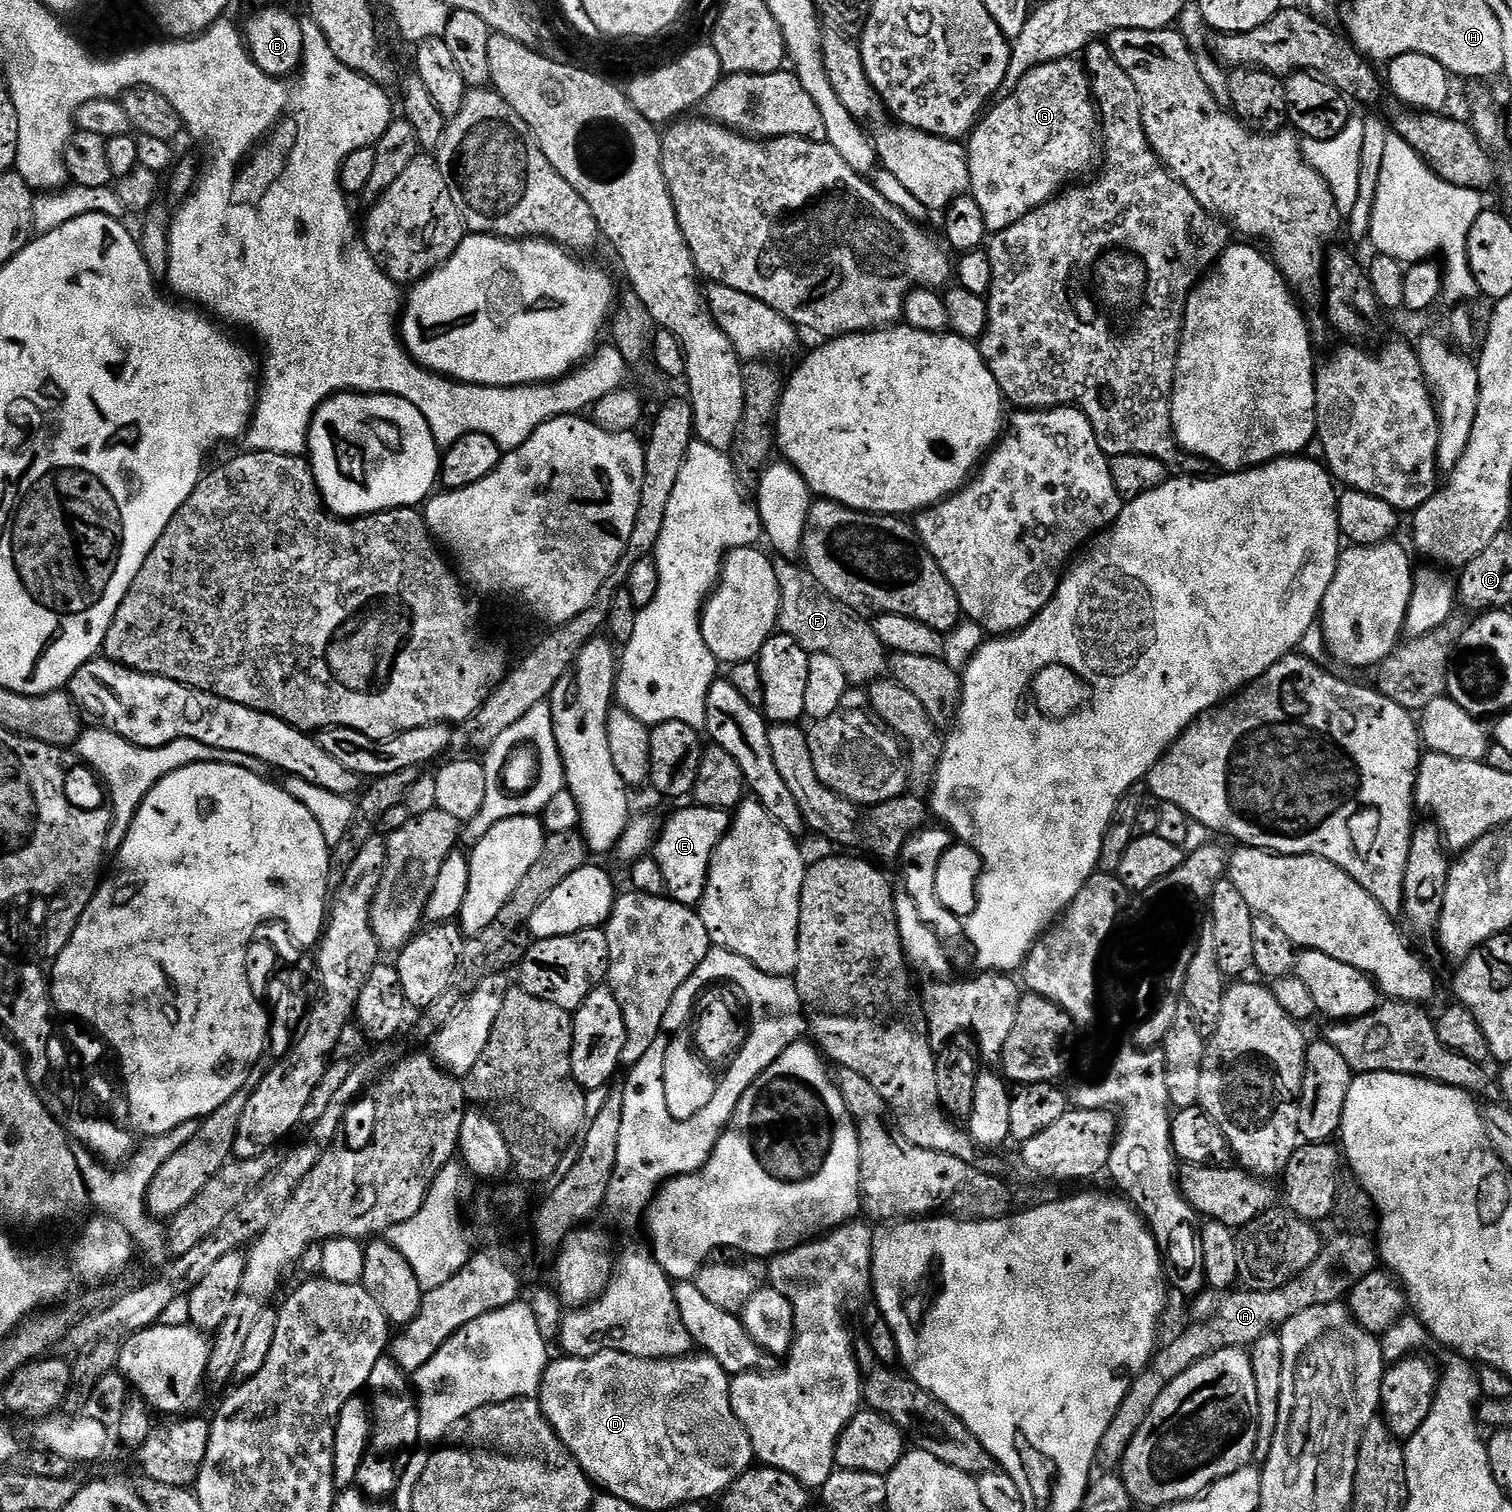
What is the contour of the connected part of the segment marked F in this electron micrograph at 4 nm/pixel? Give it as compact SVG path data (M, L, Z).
M788 558L775 561L780 587L779 631L794 638L810 654L826 654L842 666L849 685L867 686L889 671L890 656L878 642L871 623L861 613L852 612L834 599L799 563Z

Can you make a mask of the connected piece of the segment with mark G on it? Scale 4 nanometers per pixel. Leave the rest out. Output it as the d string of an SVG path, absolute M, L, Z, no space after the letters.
M1067 58L1056 61L1048 61L1030 70L1028 74L1017 84L1017 88L1012 93L1005 95L1001 99L1001 104L993 103L991 107L983 113L982 119L972 129L966 140L968 149L968 169L972 186L970 194L978 202L979 209L982 210L982 218L986 222L989 233L995 234L1014 226L1026 214L1030 214L1038 206L1042 206L1047 200L1051 200L1069 182L1076 182L1079 176L1084 176L1092 168L1092 159L1098 156L1098 109L1092 94L1092 81L1089 80L1087 71L1079 59Z

